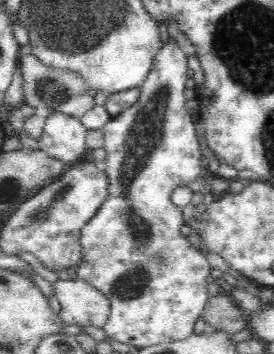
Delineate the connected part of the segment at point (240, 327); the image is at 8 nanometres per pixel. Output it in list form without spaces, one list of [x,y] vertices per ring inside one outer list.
[[[222,293],[208,300],[202,318],[207,323],[208,330],[223,332],[229,336],[246,330],[249,323],[230,296]]]

